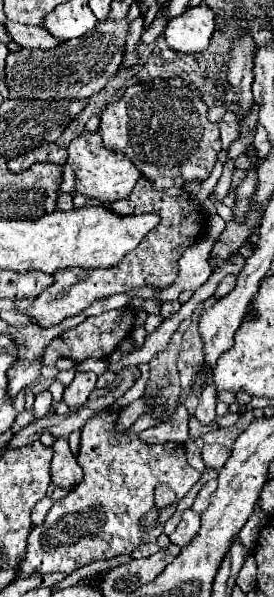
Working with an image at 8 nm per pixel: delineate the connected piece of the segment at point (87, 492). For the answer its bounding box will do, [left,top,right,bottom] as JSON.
[18,411,202,577]

